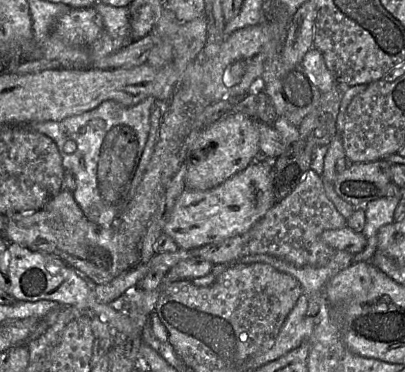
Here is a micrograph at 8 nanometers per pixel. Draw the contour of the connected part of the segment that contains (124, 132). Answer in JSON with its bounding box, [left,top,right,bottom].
[27,97,156,227]

